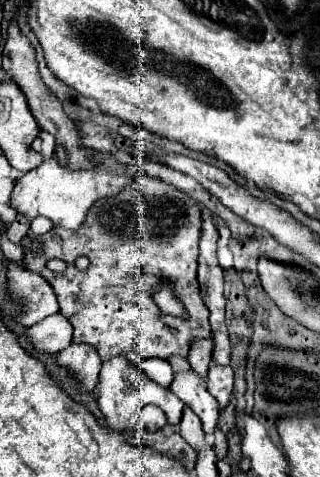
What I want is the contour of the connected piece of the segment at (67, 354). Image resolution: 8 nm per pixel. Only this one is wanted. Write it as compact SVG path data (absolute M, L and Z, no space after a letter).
M73 343L57 353L57 365L79 379L81 393L93 393L99 381L101 359L91 345Z

